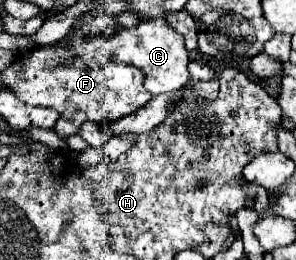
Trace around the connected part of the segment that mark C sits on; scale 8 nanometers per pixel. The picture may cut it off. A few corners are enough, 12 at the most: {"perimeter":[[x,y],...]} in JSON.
{"perimeter":[[164,19],[112,37],[112,59],[143,74],[152,95],[188,79],[184,37]]}

